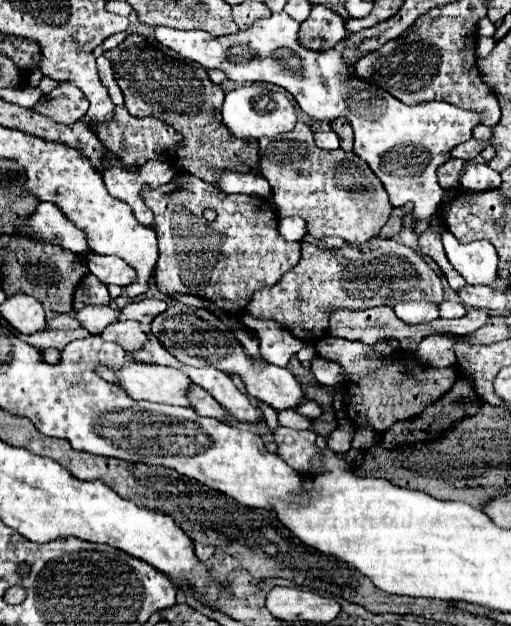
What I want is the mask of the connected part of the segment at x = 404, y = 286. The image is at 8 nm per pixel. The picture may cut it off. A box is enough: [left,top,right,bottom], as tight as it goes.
[247,238,443,342]

